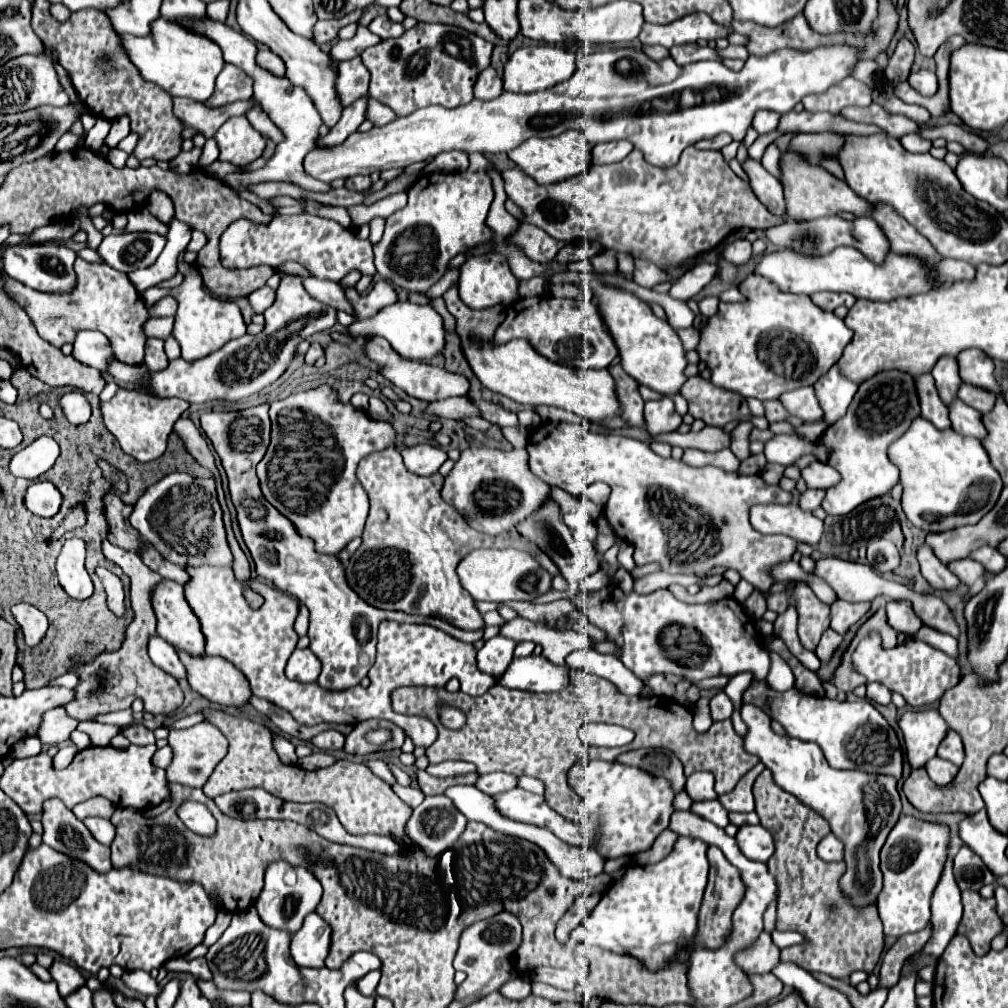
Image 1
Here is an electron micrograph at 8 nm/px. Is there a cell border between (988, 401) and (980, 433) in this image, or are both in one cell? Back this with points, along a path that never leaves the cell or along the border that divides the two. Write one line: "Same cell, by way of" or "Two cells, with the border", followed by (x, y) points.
Two cells, with the border (959, 400), (961, 402), (964, 402), (966, 405), (969, 405), (970, 407), (977, 409), (983, 416)

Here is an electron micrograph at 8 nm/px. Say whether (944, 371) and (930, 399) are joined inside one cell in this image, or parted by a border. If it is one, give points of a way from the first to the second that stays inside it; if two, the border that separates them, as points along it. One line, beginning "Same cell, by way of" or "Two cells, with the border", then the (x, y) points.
Two cells, with the border (931, 374), (932, 377), (935, 379), (936, 387), (938, 388), (942, 401), (947, 406), (949, 406)

